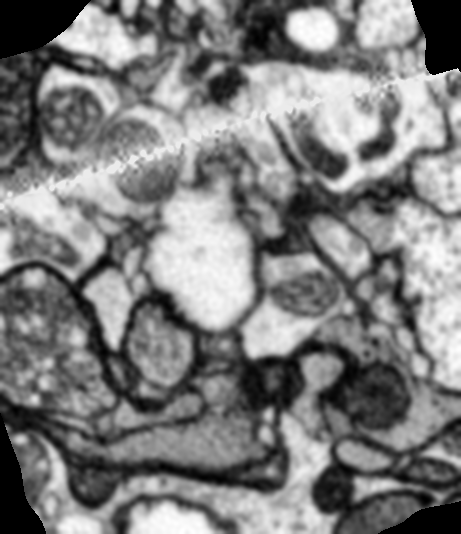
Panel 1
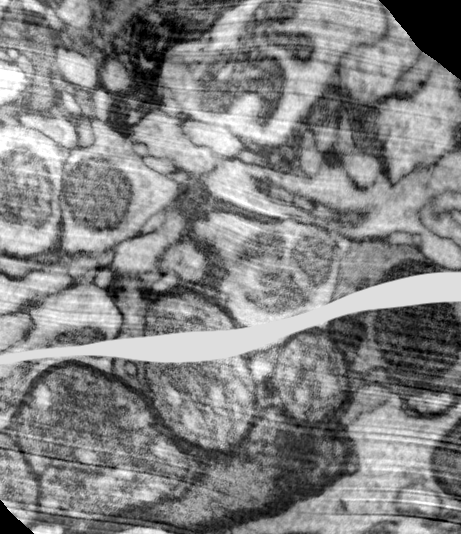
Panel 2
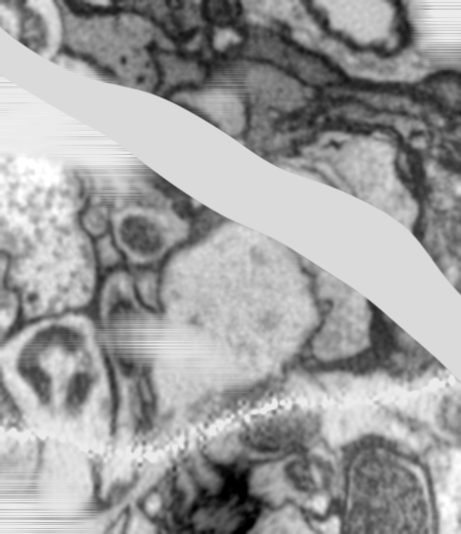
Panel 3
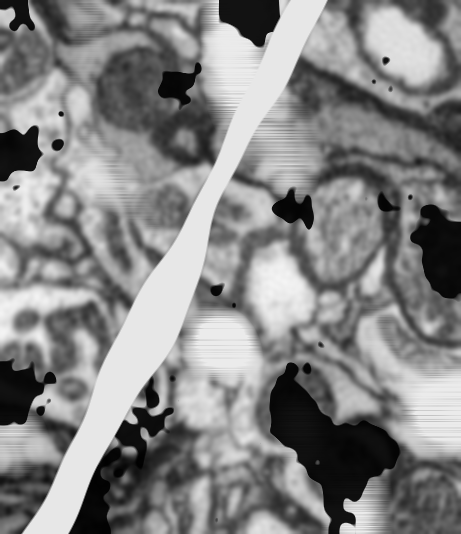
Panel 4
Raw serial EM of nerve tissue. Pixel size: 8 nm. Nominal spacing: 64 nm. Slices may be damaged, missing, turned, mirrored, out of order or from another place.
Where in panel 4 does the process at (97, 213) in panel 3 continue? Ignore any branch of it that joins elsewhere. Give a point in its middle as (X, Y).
(67, 206)

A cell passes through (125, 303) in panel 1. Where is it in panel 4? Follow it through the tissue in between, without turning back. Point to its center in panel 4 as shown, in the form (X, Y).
(369, 284)

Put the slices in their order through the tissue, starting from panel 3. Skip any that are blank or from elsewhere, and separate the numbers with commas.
3, 1, 4, 2

